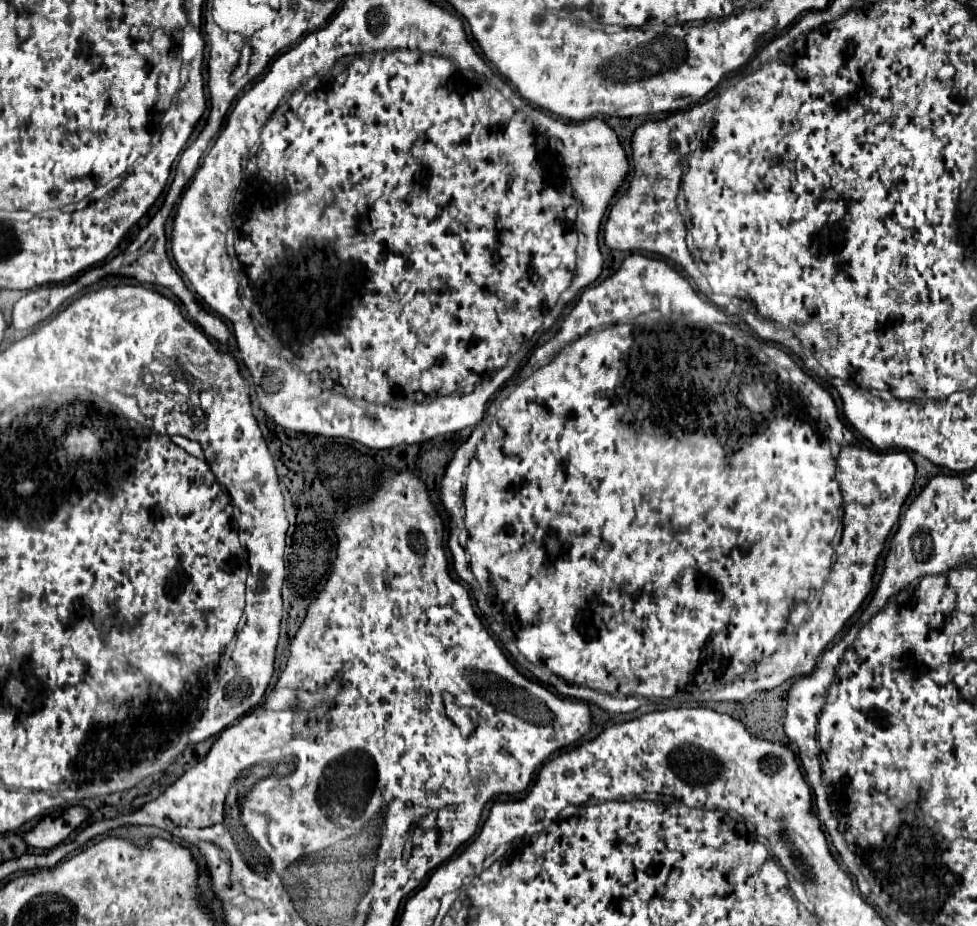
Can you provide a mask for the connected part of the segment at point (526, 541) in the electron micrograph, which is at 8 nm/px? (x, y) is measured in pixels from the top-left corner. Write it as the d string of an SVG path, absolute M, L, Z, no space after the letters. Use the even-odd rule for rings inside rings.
M636 253L636 255L626 257L624 263L620 265L620 269L618 269L614 275L610 275L606 281L602 281L602 283L598 283L598 285L594 285L594 287L588 287L588 289L580 295L580 299L578 299L578 303L572 307L572 311L570 311L570 313L564 317L564 321L560 323L558 333L556 333L548 343L540 345L536 351L533 351L525 365L523 365L513 377L513 381L508 382L508 397L504 395L496 395L496 397L494 396L489 403L487 413L495 414L495 417L492 419L492 423L488 425L488 431L486 431L486 435L484 435L484 441L478 445L476 455L474 455L474 447L476 447L476 443L464 443L464 445L456 451L454 459L450 461L450 465L446 467L446 473L444 473L442 483L440 483L440 503L442 503L442 507L444 507L444 511L446 511L446 515L448 515L450 519L463 518L466 507L466 517L464 517L464 521L466 521L466 529L468 529L468 543L466 543L466 549L468 549L468 553L470 553L470 566L468 555L466 551L462 549L462 545L458 543L458 537L456 537L456 533L454 533L454 525L450 525L448 549L450 549L450 553L452 553L452 565L454 565L456 575L458 575L460 579L464 579L464 581L466 581L468 585L472 585L472 587L476 587L476 581L478 581L482 593L488 597L488 603L490 603L490 607L492 607L492 615L496 617L496 621L500 623L500 627L504 629L504 633L516 643L518 651L520 651L530 663L534 663L532 667L524 667L524 669L528 669L528 671L536 677L536 665L538 665L538 667L544 667L546 671L554 673L554 675L548 679L548 685L552 685L560 695L564 695L564 697L572 697L572 699L578 699L578 701L584 701L584 703L592 703L592 705L600 707L600 709L606 711L606 713L630 713L630 711L638 709L640 705L644 705L644 697L648 697L648 699L652 699L652 697L660 697L660 699L664 699L664 697L666 697L666 699L684 699L684 701L688 701L688 703L704 703L704 701L708 701L708 693L710 693L710 699L714 699L714 701L746 701L748 695L754 693L754 691L774 689L774 687L782 685L784 681L788 681L788 679L792 679L792 677L799 678L808 675L808 673L812 673L812 669L816 667L818 657L822 655L822 651L828 647L830 641L836 639L836 635L842 631L842 627L846 625L846 621L848 621L848 619L850 619L850 617L862 607L864 599L870 595L870 591L872 591L872 587L874 587L876 565L878 565L878 559L880 559L880 555L882 555L882 551L884 551L886 537L888 537L888 533L892 531L892 527L898 523L900 509L902 509L902 505L904 505L904 501L906 501L906 497L908 497L908 493L910 493L910 489L912 489L912 485L914 485L914 477L916 477L914 461L912 461L904 451L880 453L880 451L862 449L862 445L846 445L846 447L842 447L842 451L840 451L840 455L838 455L838 471L836 471L836 459L834 459L834 455L832 455L830 441L828 441L824 435L820 435L818 429L816 429L818 413L820 413L820 421L822 421L824 425L826 425L826 423L838 423L838 421L840 421L838 407L836 407L834 397L830 395L830 391L824 389L824 387L822 387L818 381L814 381L810 375L806 375L804 385L808 383L808 391L806 391L806 387L804 387L804 395L808 395L808 397L804 397L802 391L798 389L798 385L792 383L792 381L788 379L788 371L786 371L784 367L780 367L780 365L768 355L770 345L764 343L764 339L762 339L760 335L757 336L763 341L756 339L752 333L740 329L738 325L729 323L729 316L731 313L744 321L744 319L740 317L740 307L738 307L728 295L714 293L714 291L710 289L706 277L702 275L702 271L700 271L698 265L696 265L696 259L694 259L694 277L688 279L692 285L690 285L690 283L688 283L688 281L686 281L686 279L684 279L674 267L670 267L666 261L662 261L662 259L652 259L652 257L646 257L646 255L638 255L638 253ZM721 321L724 321L724 339L720 339L720 349L714 349L712 353L704 353L704 351L702 351L702 349L704 350L704 342L706 342L704 336L706 334L721 334ZM720 379L724 381L722 387L718 387L718 381L720 381ZM726 381L734 383L734 385L738 387L738 391L740 391L740 407L742 407L742 415L740 415L740 417L724 417L724 401L728 401L728 395L724 395ZM842 497L844 497L844 531L842 531L842 539L840 539L840 543L838 543L838 547L836 547L836 555L834 555L836 561L832 563L832 551L834 551L834 549L832 549L832 541L834 541L834 535L836 535L836 531L838 531L838 527L840 527L838 509L840 509L840 505L842 505ZM820 589L822 589L820 603L818 603L814 615L808 619L810 603L816 599L816 595L820 593ZM692 657L700 659L700 687L696 687L696 685L698 685L698 681L696 681L698 675L696 675L696 663L692 661ZM600 691L604 691L604 693L624 693L624 695L630 695L630 697L604 695L604 693L600 693Z

